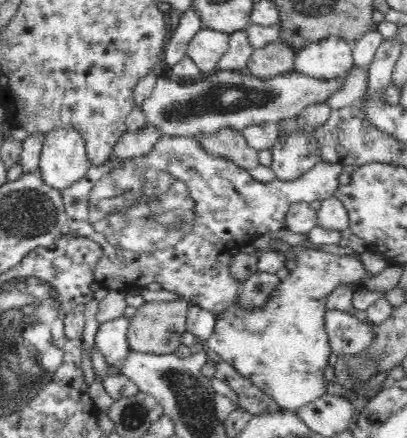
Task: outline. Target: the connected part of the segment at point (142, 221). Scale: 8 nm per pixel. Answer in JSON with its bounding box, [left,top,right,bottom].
[61,136,344,315]

